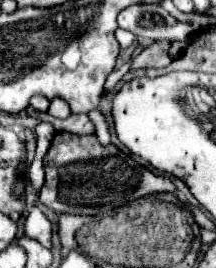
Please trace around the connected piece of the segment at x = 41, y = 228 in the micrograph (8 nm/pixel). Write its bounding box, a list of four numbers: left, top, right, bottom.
[25,209,53,249]

